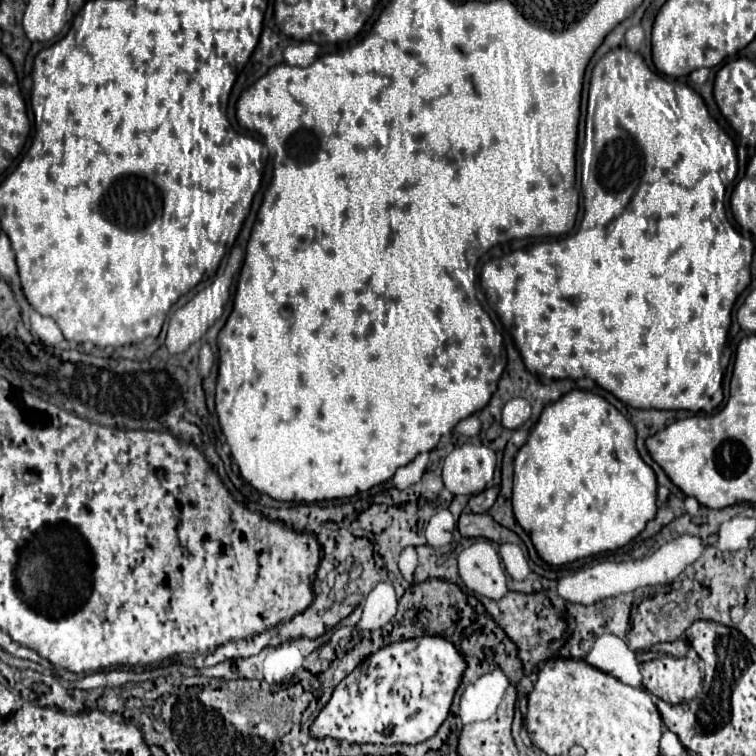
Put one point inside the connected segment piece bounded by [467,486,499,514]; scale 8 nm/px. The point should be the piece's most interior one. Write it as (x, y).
(482, 502)

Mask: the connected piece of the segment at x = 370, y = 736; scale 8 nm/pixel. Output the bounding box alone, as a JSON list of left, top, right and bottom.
[311,636,467,744]

